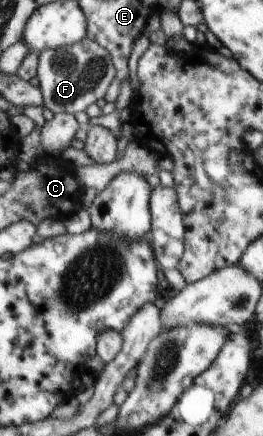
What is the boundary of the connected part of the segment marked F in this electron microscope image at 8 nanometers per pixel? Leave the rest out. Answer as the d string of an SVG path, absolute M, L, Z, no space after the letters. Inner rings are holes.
M90 37L73 46L44 50L41 53L38 75L44 105L54 114L82 113L94 103L99 104L102 99L106 99L117 79L117 73L112 53Z

